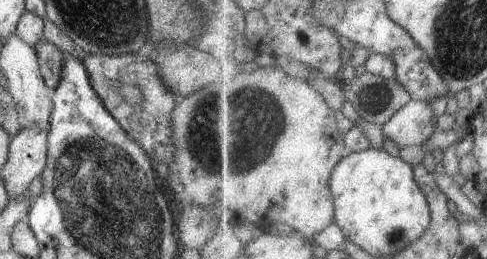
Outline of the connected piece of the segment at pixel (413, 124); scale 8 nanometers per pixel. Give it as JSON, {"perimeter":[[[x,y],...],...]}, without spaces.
{"perimeter":[[[413,99],[383,125],[384,134],[400,144],[402,149],[429,142],[437,132],[436,122],[439,117],[434,113],[431,103]]]}

